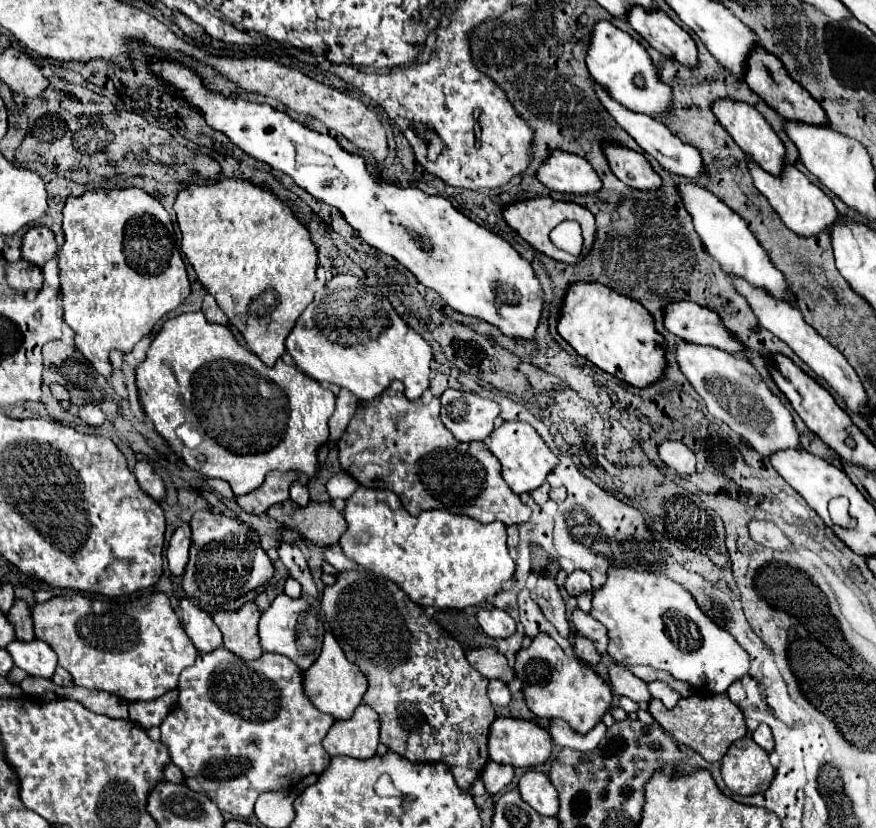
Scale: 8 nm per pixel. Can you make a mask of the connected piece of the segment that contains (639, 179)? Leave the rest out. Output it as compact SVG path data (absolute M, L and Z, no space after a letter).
M607 145L605 155L609 159L609 167L613 169L615 177L625 185L639 189L639 191L659 191L663 181L653 171L649 161L631 149L623 149L617 145Z

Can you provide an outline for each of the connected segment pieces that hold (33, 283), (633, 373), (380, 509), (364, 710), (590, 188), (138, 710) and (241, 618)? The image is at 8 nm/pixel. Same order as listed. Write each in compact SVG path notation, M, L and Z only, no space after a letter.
M19 259L15 263L7 263L5 279L7 279L7 285L11 285L11 289L15 291L31 291L31 289L39 291L43 285L43 271L41 267L25 259Z
M575 283L567 291L559 319L559 335L585 359L619 381L645 389L659 381L667 369L665 337L657 331L655 319L635 299L623 297L599 283Z
M363 485L345 501L343 517L349 525L339 539L343 553L359 567L395 581L421 607L481 605L515 573L515 561L507 549L507 527L501 521L483 525L447 511L423 511L413 517L393 491Z
M359 705L345 721L335 721L323 739L323 749L335 755L355 759L369 759L379 745L379 715L371 713L367 705Z
M557 153L539 167L537 179L557 193L567 195L595 195L601 189L599 175L591 169L591 163L573 153Z
M169 691L163 697L155 701L137 701L129 703L129 715L135 725L141 729L151 729L155 725L161 725L161 721L169 715L169 711L175 707L177 701L177 691Z
M245 603L239 611L217 611L213 615L215 625L223 633L223 647L243 657L245 661L255 661L263 653L257 635L257 623L261 613L257 611L255 603Z

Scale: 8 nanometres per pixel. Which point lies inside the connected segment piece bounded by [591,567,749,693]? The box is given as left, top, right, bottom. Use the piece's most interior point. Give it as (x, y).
(651, 620)

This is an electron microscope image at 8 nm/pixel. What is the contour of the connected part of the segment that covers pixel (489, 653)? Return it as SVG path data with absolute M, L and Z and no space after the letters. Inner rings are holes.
M495 647L471 649L467 651L467 661L487 679L501 679L503 683L509 683L513 679L513 669L507 665L505 655Z

